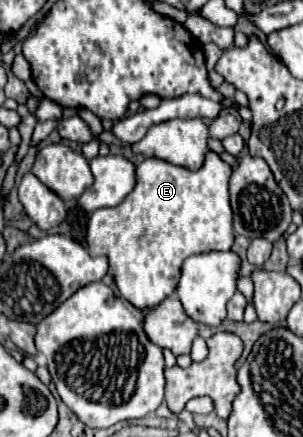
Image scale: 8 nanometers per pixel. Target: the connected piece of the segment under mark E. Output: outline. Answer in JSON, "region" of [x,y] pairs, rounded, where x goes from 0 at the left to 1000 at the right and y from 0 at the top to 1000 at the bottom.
{"region":[[[686,343],[673,375],[653,389],[607,380],[574,380],[528,362],[475,362],[449,380],[449,426],[442,435],[376,476],[330,476],[297,494],[284,554],[304,586],[356,586],[363,622],[389,650],[403,682],[416,682],[449,705],[502,705],[561,677],[594,636],[601,600],[634,581],[680,577],[752,577],[772,554],[766,526],[766,481],[752,458],[752,412],[766,380],[726,362],[706,343]]]}

